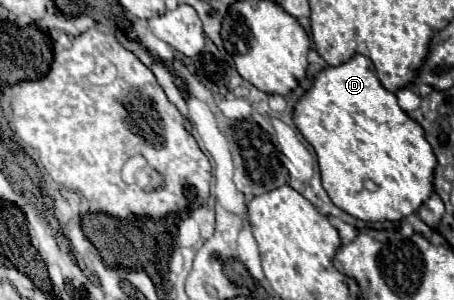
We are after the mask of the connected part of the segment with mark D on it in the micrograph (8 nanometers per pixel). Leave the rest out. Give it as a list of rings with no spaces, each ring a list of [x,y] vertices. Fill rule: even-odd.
[[[355,55],[343,65],[319,71],[313,89],[299,99],[293,111],[293,121],[317,153],[323,189],[345,213],[361,221],[395,223],[415,213],[433,195],[433,171],[437,159],[431,145],[425,141],[425,131],[399,107],[395,93],[379,83],[369,57]]]

